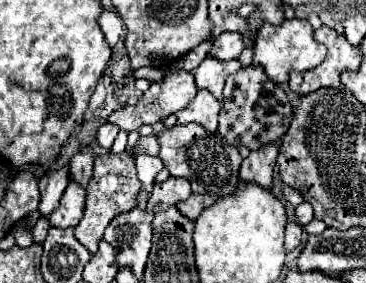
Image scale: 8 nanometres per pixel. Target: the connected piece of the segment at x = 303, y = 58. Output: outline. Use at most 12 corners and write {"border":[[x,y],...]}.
{"border":[[307,20],[263,24],[253,62],[283,84],[327,54]]}

